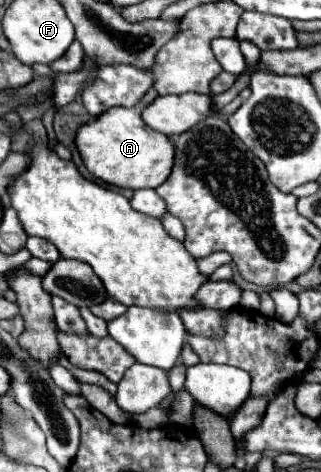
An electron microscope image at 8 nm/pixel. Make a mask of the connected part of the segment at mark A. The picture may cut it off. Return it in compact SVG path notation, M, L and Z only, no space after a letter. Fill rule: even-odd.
M151 88L143 96L143 102L139 102L139 106L133 106L131 110L127 108L107 110L107 114L99 118L99 122L95 122L93 118L89 124L79 128L77 148L83 156L87 170L93 176L117 188L131 188L131 190L157 188L169 178L175 162L175 144L169 140L169 136L151 130L141 118L143 108L147 108L147 104L151 104L157 96L159 94Z

